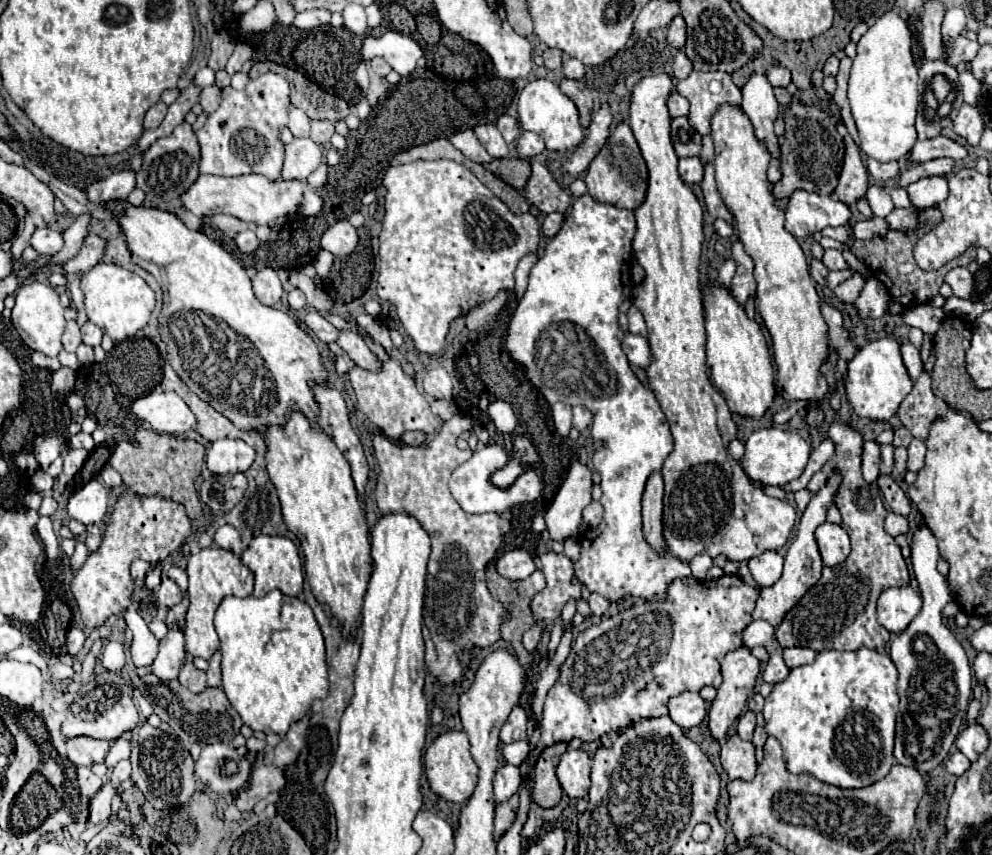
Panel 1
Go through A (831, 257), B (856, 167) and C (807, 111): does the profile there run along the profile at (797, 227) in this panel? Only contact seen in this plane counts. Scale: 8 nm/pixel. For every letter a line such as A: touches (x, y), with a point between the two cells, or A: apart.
A: apart
B: touches (843, 202)
C: touches (805, 191)

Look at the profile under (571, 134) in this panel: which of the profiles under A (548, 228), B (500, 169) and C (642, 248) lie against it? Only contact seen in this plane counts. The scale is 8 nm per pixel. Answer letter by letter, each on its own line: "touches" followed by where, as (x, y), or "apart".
A: apart
B: apart
C: apart

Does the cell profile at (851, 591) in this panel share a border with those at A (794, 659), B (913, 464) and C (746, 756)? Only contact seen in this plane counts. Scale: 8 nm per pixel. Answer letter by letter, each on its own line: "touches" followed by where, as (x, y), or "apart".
A: touches (800, 646)
B: apart
C: apart

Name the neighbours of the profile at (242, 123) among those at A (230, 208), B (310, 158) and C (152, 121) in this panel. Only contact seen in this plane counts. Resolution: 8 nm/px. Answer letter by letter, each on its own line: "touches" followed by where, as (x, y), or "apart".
A: touches (242, 174)
B: touches (283, 162)
C: apart

